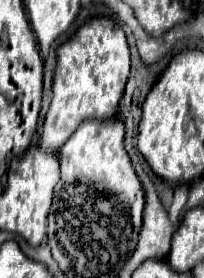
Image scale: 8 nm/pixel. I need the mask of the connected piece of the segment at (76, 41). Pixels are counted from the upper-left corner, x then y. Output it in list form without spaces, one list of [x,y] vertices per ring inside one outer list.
[[[95,17],[85,21],[79,31],[57,49],[53,99],[45,115],[39,147],[47,149],[47,153],[57,153],[81,121],[115,119],[129,77],[129,67],[131,57],[123,29],[107,17]]]

